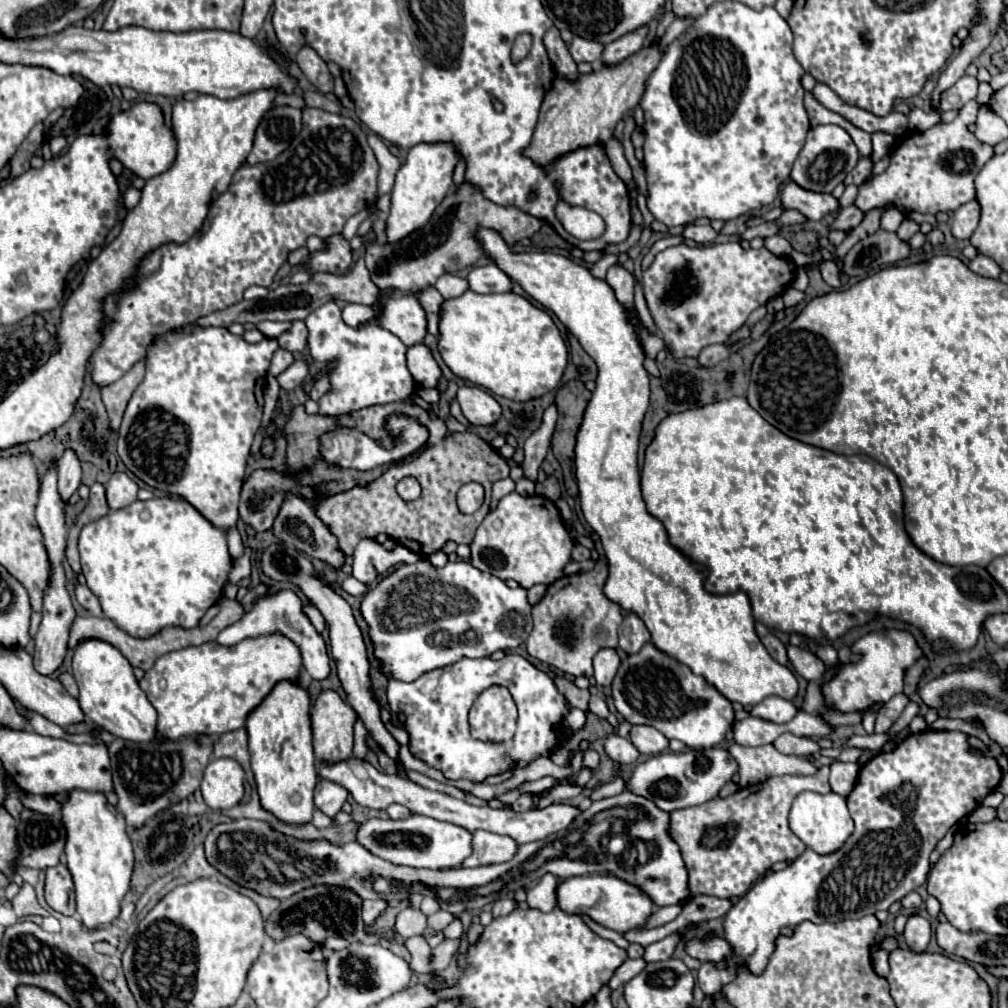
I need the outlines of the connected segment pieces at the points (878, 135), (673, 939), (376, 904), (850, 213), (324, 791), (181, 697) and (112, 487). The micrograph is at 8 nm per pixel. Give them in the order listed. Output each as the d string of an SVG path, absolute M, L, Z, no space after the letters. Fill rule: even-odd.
M874 132L872 134L872 154L870 154L870 160L876 164L880 158L884 158L890 148L894 146L894 136L892 134L886 134L886 132Z
M676 932L676 934L670 934L670 936L666 936L664 940L658 940L658 942L654 942L654 944L650 944L650 946L646 946L644 948L644 960L646 962L658 962L658 960L668 960L670 956L672 956L672 952L674 952L674 946L680 942L680 934Z
M378 898L378 900L364 900L362 902L362 920L364 920L364 926L370 928L374 926L374 922L388 910L388 902Z
M850 204L848 208L844 208L840 212L840 216L834 220L832 228L836 228L836 230L854 230L862 220L864 220L864 212L856 204Z
M318 780L314 792L314 806L322 810L326 816L334 818L334 814L342 810L346 800L348 800L348 790L344 786L330 780Z
M272 634L262 638L248 638L234 646L220 646L218 642L206 642L204 646L190 646L190 648L176 650L172 654L164 654L144 674L144 678L140 680L140 688L146 692L150 704L158 712L158 720L156 720L158 740L166 742L166 740L176 740L182 736L206 734L206 732L210 736L220 736L242 728L246 716L262 702L262 698L272 690L272 686L280 680L300 678L300 670L302 670L302 658L296 644L292 644L286 636Z
M124 472L112 474L112 478L106 484L106 500L110 510L118 510L132 504L136 500L136 494L138 494L136 482L132 482Z

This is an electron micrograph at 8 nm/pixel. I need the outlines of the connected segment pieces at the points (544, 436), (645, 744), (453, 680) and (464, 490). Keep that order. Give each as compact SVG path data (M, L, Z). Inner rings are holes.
M550 404L546 410L544 410L544 422L542 426L526 440L526 446L524 446L524 452L526 452L526 458L522 462L522 468L524 468L524 476L532 482L538 480L538 468L548 452L548 446L550 446L550 436L552 436L552 430L554 430L554 424L558 420L558 410L554 404Z
M632 726L630 740L642 754L660 754L668 750L668 738L652 726Z
M506 654L502 660L462 658L448 668L438 668L422 674L414 682L388 680L388 704L392 712L406 714L406 730L410 734L410 752L426 764L438 768L448 778L466 778L482 782L490 774L504 772L510 762L526 766L540 754L550 754L558 746L558 730L554 724L562 720L570 706L556 690L552 678L532 666L518 654ZM492 684L506 686L518 706L518 728L510 744L484 744L470 738L468 710L472 702Z
M477 482L465 484L458 490L457 505L462 513L474 513L484 502L484 488Z

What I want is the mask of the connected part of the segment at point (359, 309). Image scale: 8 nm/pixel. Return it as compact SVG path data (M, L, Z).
M414 296L388 298L380 306L346 304L342 308L342 320L348 326L362 326L374 322L398 336L406 346L422 342L426 334L426 316Z

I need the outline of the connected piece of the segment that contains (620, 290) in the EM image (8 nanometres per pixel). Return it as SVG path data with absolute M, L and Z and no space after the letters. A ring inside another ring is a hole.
M612 266L606 274L608 286L612 286L618 302L628 310L634 312L634 278L622 266Z

